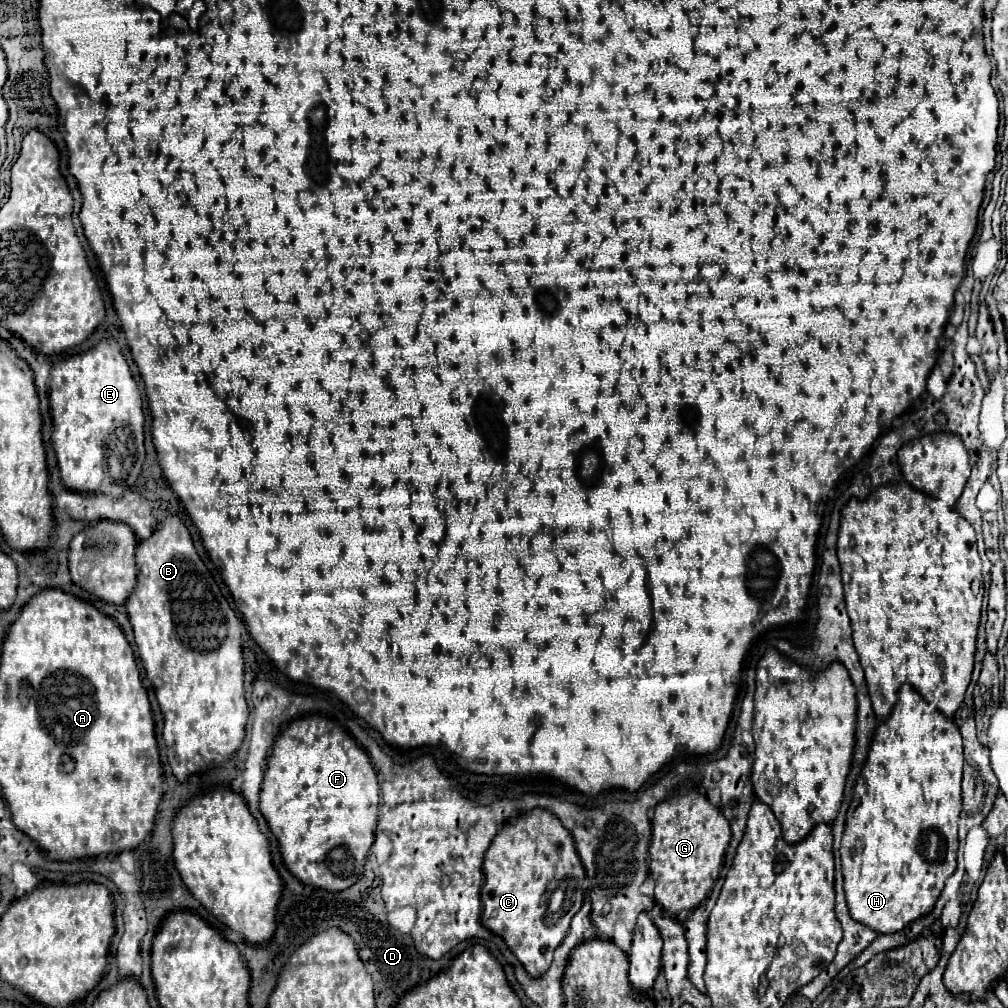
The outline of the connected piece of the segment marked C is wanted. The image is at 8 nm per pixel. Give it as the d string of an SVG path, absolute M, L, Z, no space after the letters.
M534 808L494 836L484 854L482 872L484 926L504 938L528 976L540 978L552 964L554 950L562 944L572 916L584 902L586 872L572 834L550 810Z

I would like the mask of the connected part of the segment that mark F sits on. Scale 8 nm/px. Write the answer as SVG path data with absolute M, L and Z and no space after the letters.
M306 716L294 720L280 732L272 756L268 758L268 770L260 790L260 812L280 842L286 868L302 884L342 892L362 876L366 856L376 836L378 804L380 794L376 770L362 746L358 746L342 726L320 716Z

